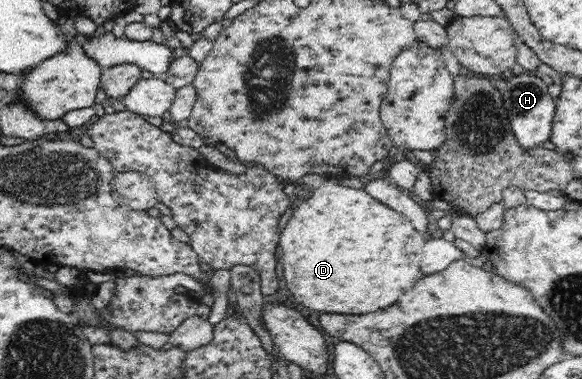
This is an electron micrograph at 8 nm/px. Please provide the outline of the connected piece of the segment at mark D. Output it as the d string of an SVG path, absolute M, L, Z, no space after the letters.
M307 175L298 181L300 187L313 187L314 197L300 203L280 237L284 281L294 299L310 309L324 313L366 315L398 303L400 295L410 289L424 273L420 271L420 249L428 240L426 233L418 233L410 221L398 211L378 203L362 188L350 189L337 177Z

